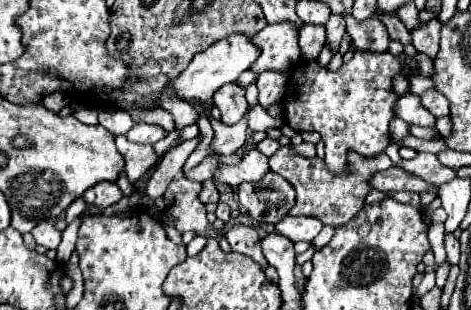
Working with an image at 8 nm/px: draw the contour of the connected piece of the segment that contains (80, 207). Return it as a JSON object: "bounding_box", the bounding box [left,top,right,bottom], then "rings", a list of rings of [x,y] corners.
{"bounding_box":[66,196,86,224],"rings":[[[80,196],[80,198],[76,198],[68,208],[66,208],[66,222],[70,224],[78,214],[82,214],[84,212],[84,208],[86,208],[86,200]]]}

